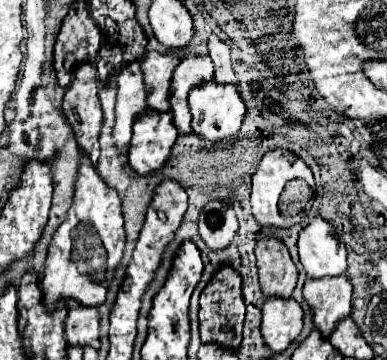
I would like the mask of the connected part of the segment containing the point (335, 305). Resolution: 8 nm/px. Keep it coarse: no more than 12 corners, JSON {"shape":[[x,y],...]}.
{"shape":[[346,275],[308,279],[304,299],[328,339],[350,317]]}

